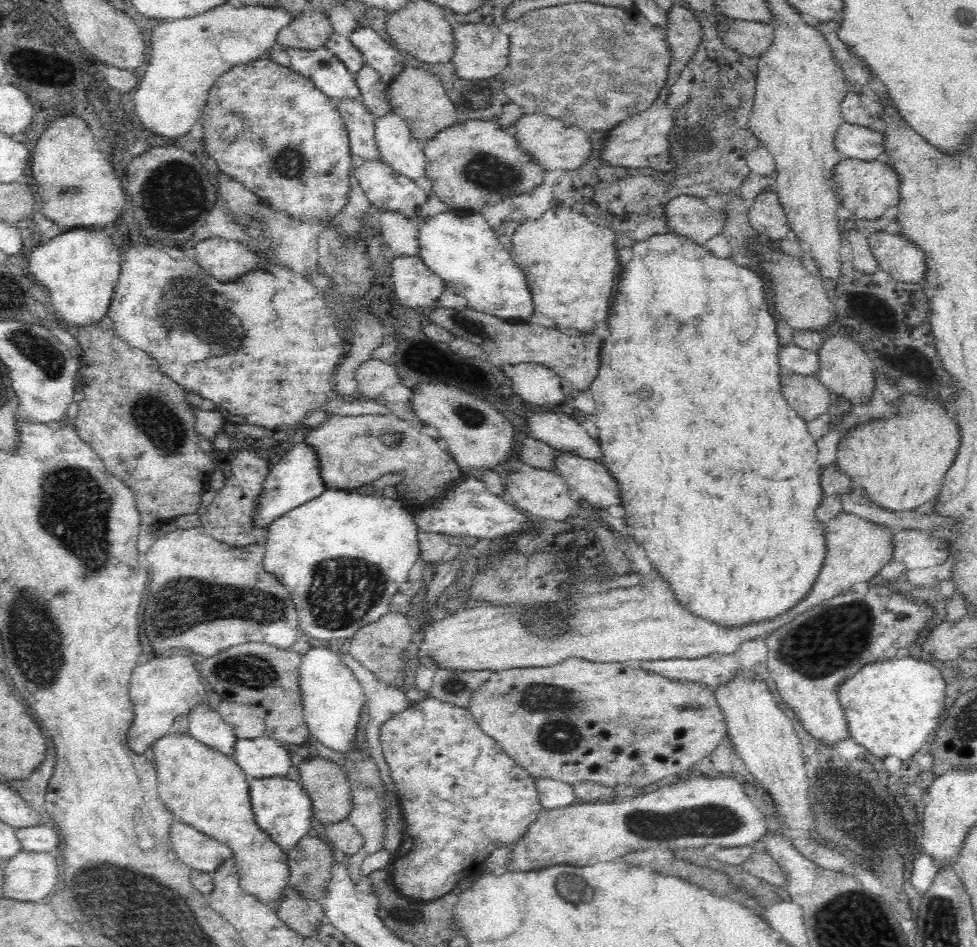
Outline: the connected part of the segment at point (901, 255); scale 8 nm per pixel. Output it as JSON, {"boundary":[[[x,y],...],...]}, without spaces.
{"boundary":[[[886,231],[868,234],[870,250],[879,270],[903,283],[920,283],[926,272],[924,251],[910,243],[904,235]]]}

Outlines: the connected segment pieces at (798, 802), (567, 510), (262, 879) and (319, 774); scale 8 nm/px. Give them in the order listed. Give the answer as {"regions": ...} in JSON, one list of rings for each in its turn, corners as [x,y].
{"regions":[[[[734,677],[730,682],[716,687],[715,695],[725,715],[728,737],[734,742],[747,772],[756,776],[756,782],[770,794],[778,814],[784,818],[788,830],[806,830],[809,836],[817,838],[815,833],[812,802],[808,799],[808,765],[801,751],[801,742],[792,721],[776,704],[767,683],[758,678],[744,679]]],[[[547,469],[528,470],[528,472],[512,472],[506,477],[504,492],[512,496],[514,506],[518,510],[527,511],[540,518],[550,518],[556,522],[563,522],[571,517],[576,517],[579,508],[579,499],[571,492],[566,481],[556,471]]],[[[205,702],[188,715],[188,734],[169,732],[150,748],[150,756],[156,756],[160,798],[176,820],[230,847],[238,867],[240,886],[260,902],[275,905],[290,887],[288,855],[256,823],[250,779],[232,757],[238,740],[236,733],[221,714]]],[[[314,758],[314,760],[302,762],[298,770],[300,772],[298,774],[294,772],[294,774],[311,796],[314,817],[324,824],[325,827],[332,826],[332,824],[340,824],[344,820],[348,821],[348,817],[354,812],[354,803],[351,784],[346,777],[344,768],[334,761],[328,762],[328,760],[322,760],[322,758]]]]}

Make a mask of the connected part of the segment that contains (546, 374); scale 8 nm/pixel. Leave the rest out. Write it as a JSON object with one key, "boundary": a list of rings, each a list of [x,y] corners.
{"boundary":[[[540,363],[514,365],[514,378],[510,379],[510,384],[518,396],[534,406],[550,410],[550,406],[555,407],[565,401],[559,374]]]}

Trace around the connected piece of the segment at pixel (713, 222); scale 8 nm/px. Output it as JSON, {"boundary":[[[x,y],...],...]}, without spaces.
{"boundary":[[[676,196],[668,200],[662,214],[666,232],[678,233],[699,245],[720,234],[726,222],[722,208],[710,208],[697,196]]]}

